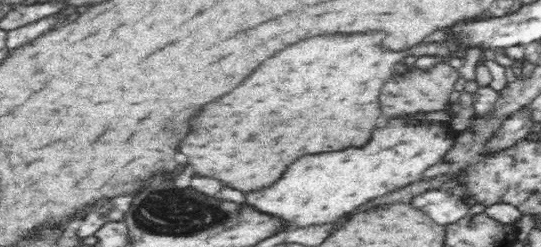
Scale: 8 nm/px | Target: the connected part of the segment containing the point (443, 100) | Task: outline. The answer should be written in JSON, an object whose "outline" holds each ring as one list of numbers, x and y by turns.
{"outline":[[438,63,428,73,419,73,419,71,411,68,407,74,394,79,394,85,386,85,386,93,382,93,382,105,386,105,386,115,448,110,448,99,454,93,454,85,458,83,458,79,460,79,460,73,450,63]]}

